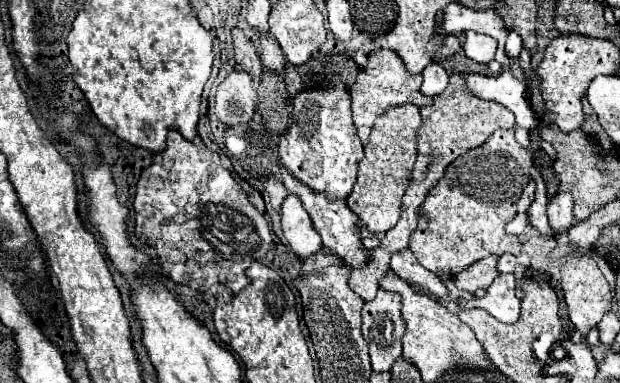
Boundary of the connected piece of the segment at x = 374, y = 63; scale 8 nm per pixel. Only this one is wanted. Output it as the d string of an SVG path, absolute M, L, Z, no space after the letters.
M380 48L374 56L368 58L368 64L360 70L352 90L352 112L354 112L354 126L362 142L368 142L370 130L378 116L386 110L402 106L402 104L416 104L416 106L430 106L432 100L420 92L420 76L408 74L406 66L400 62L400 56L392 50Z

